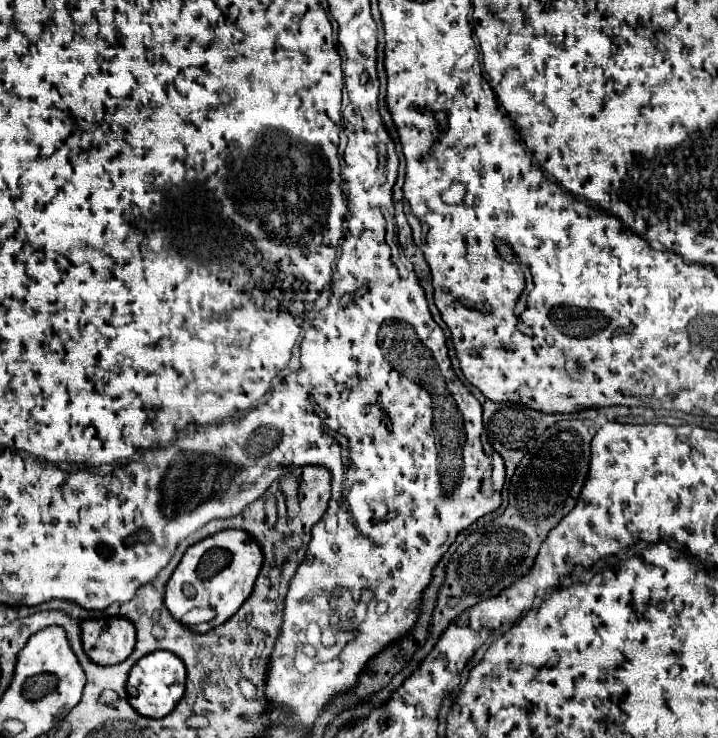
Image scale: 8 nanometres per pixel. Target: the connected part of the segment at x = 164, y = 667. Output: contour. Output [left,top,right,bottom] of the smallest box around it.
[126,651,186,717]

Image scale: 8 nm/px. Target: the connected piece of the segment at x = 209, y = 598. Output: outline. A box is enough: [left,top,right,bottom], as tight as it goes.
[164,529,264,633]

